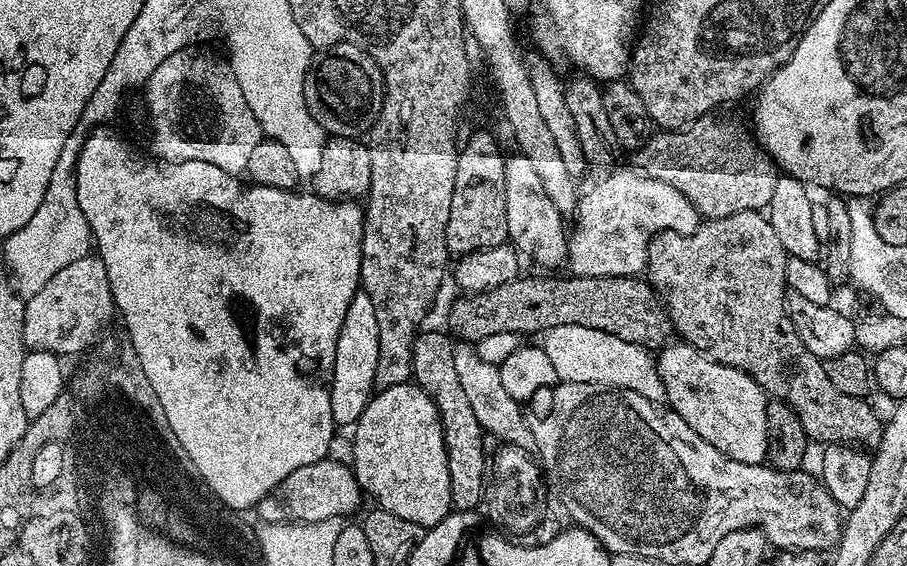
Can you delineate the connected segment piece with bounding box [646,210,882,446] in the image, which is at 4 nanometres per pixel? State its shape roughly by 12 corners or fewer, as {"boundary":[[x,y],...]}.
{"boundary":[[767,215],[659,232],[646,279],[675,335],[788,404],[809,441],[875,446],[784,309]]}

